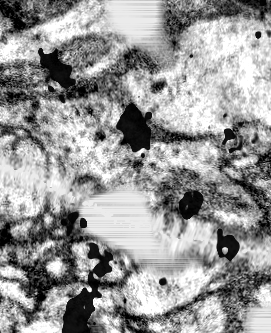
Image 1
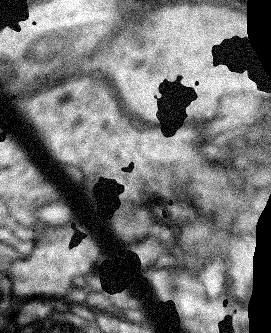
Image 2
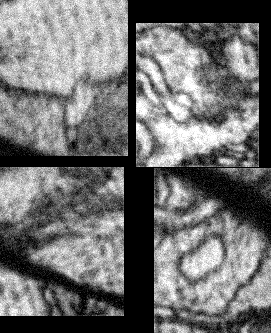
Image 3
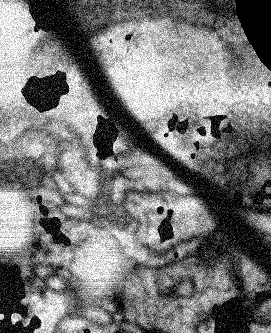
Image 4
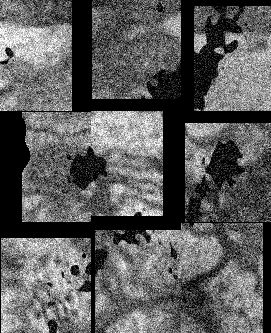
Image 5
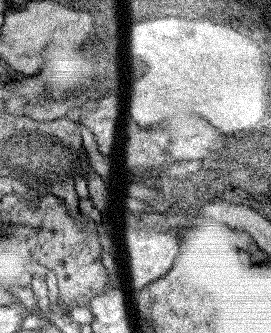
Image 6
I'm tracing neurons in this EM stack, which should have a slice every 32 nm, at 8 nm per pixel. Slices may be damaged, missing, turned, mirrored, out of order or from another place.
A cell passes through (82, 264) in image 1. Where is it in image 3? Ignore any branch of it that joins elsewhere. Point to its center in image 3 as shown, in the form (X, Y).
(242, 62)

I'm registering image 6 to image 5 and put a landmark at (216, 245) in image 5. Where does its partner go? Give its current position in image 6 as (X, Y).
(171, 246)

